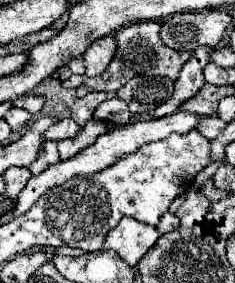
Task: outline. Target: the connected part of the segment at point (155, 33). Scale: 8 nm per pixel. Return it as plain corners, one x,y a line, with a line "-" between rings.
147,20
147,22
137,22
137,24
129,24
123,26
115,32
115,40
117,40
117,52
109,64
109,68
95,76
95,78
87,78
87,76
71,76
69,80
61,82
61,86
65,88
77,88
77,86
87,86
89,90
95,92
115,92
119,90
123,84
127,84
133,74
143,74
143,76
165,76
171,80
177,80
183,64
191,58
191,52
177,52
173,48
169,48
167,44
163,44
161,36
161,24

